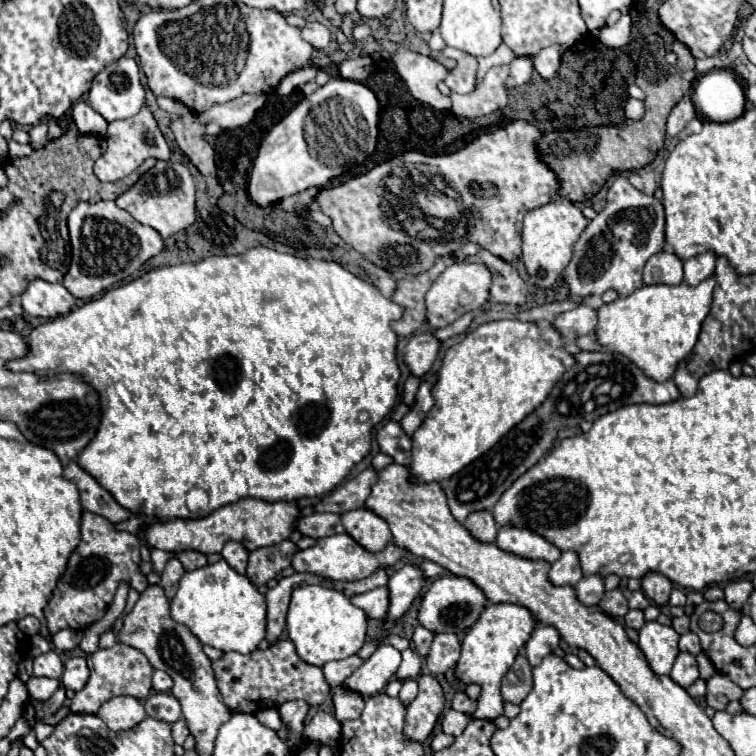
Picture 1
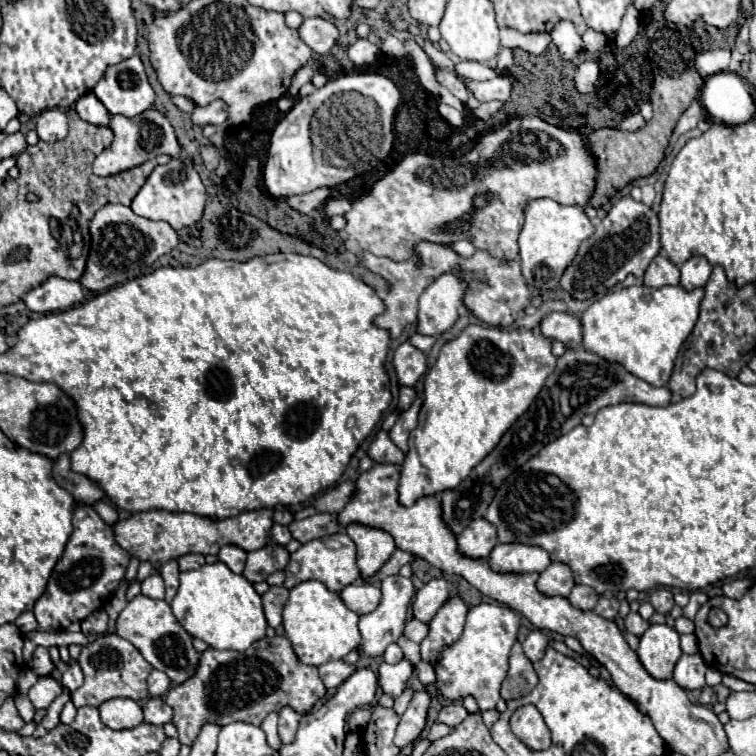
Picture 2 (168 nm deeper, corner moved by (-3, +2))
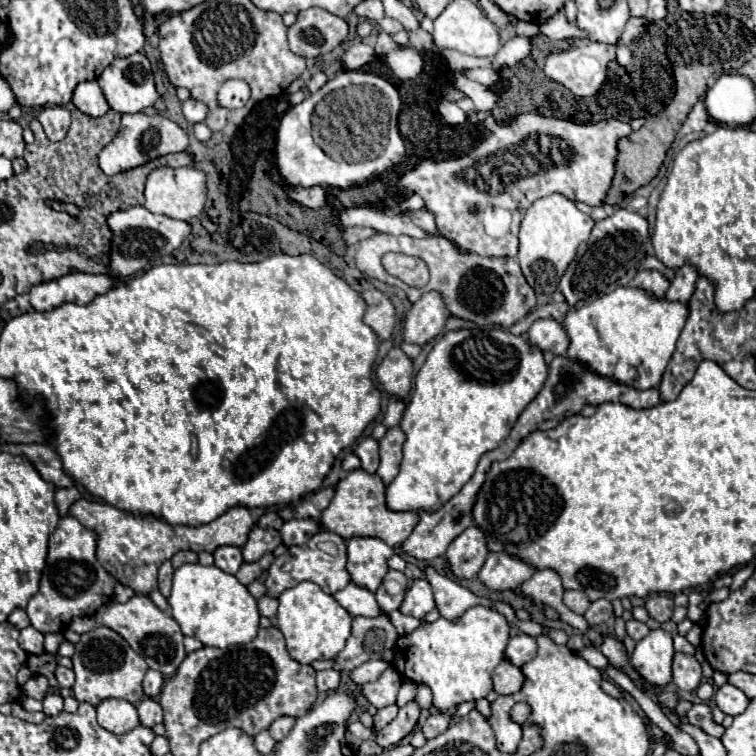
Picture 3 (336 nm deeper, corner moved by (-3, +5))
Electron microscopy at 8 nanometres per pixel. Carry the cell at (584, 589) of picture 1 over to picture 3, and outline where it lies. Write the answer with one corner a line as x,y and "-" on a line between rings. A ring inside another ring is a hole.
566,590
566,592
564,592
564,604
566,604
572,612
576,612
576,614
584,614
586,608
590,606
590,600
588,600
588,596
586,596
584,592
580,592
580,590

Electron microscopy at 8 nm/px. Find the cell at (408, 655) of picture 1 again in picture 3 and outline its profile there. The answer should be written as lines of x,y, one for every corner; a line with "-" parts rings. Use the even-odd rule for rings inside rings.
390,666
376,682
358,686
358,692
376,708
384,708
396,702
398,688
400,688
400,674

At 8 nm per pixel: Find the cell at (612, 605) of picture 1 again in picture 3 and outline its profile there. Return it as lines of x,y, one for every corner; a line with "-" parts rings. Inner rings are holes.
602,598
602,600
596,600
596,602
592,602
592,604
590,604
590,608
586,610
584,618
586,618
586,622
588,622
590,626
606,624
606,622
610,622
610,620
614,618
612,604
610,604
608,600
604,600
604,598

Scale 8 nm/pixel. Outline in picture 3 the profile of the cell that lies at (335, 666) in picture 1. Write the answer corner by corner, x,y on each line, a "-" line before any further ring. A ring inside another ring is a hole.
322,670
316,674
316,688
318,692
328,692
336,690
340,684
340,672
336,670

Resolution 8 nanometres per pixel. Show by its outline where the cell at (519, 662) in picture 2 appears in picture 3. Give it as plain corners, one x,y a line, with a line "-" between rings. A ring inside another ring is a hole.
502,660
492,672
492,682
496,694
514,694
524,684
524,674
518,666
512,666
508,660

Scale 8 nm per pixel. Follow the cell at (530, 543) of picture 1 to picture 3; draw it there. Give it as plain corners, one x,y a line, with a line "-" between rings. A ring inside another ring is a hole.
498,552
498,554
488,554
482,570
478,572
478,580
494,590
494,592
504,592
504,590
518,590
522,582
526,582
534,574
534,568
510,554

